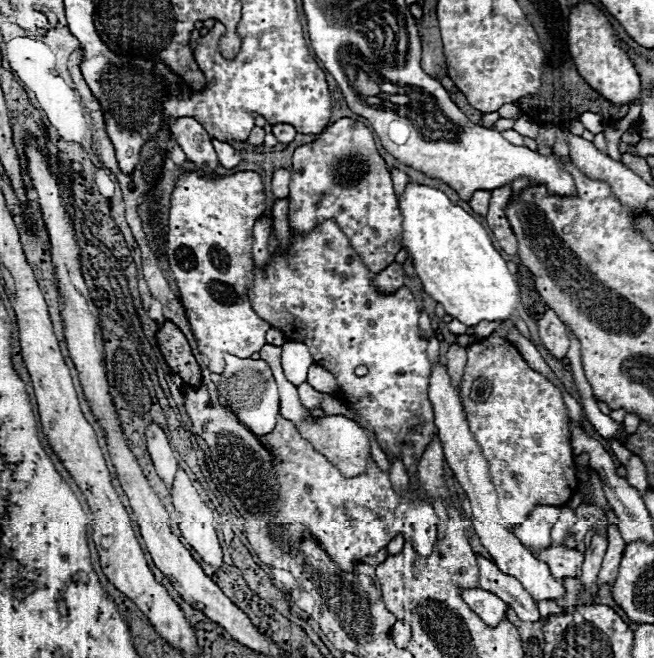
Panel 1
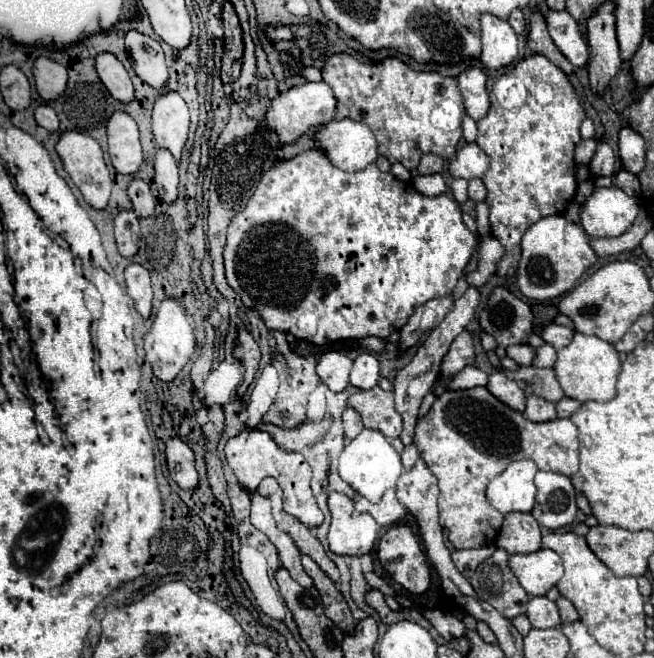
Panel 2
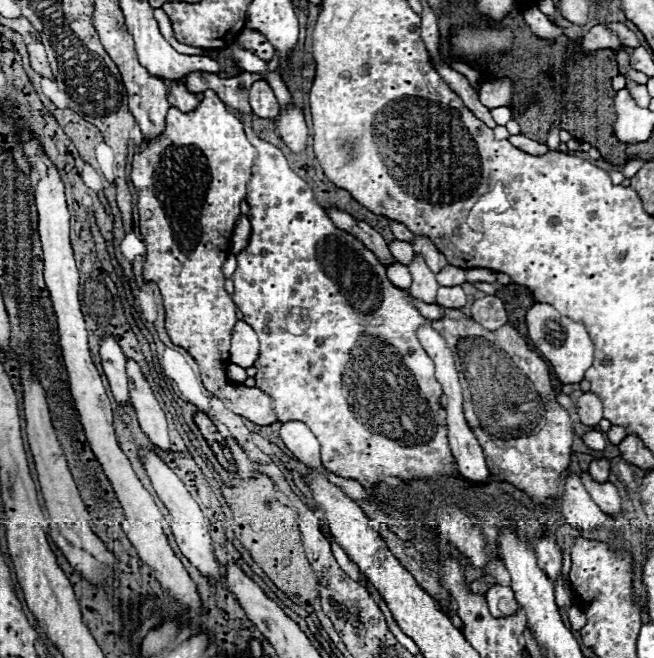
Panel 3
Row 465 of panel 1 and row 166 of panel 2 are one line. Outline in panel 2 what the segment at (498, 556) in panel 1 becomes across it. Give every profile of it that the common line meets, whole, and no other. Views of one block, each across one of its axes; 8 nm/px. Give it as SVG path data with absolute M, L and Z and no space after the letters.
M466 144L450 160L448 170L454 178L472 180L472 178L480 178L488 170L488 164L490 160L482 148L478 148L476 144Z

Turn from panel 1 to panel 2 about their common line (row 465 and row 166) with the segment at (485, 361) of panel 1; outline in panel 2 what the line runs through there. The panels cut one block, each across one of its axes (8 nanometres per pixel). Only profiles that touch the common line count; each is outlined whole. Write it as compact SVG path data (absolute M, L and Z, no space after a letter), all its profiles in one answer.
M532 54L522 58L510 70L498 74L490 80L490 110L478 120L478 138L476 144L488 154L490 168L482 176L486 184L486 204L490 208L490 228L492 236L504 246L504 256L496 266L498 276L510 276L516 272L520 262L520 238L524 230L544 216L562 214L566 204L574 198L578 182L576 182L576 166L574 166L574 148L582 140L580 124L586 118L586 112L568 80L568 76L552 64L542 54Z

